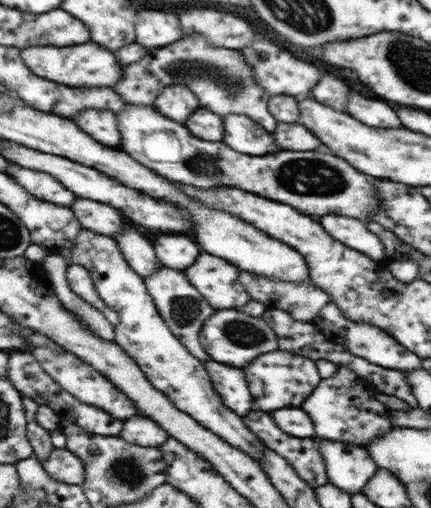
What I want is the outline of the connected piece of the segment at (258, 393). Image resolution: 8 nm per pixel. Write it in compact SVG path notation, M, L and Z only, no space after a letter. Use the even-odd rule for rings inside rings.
M280 350L266 353L252 363L256 363L256 365L246 365L246 367L242 367L242 370L248 379L248 387L254 397L254 403L262 411L298 407L300 403L306 401L306 397L310 397L310 393L320 385L320 381L323 381L315 362L311 358L303 357L302 354ZM264 381L266 381L266 387L264 387Z

